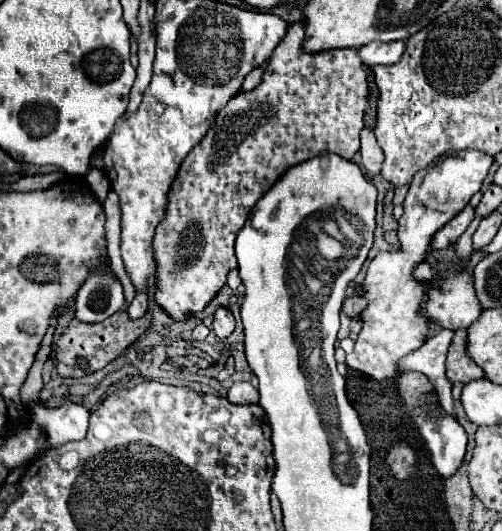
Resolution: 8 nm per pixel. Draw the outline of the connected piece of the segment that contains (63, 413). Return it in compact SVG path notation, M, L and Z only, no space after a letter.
M67 402L59 408L45 408L41 404L35 404L31 408L31 420L47 432L48 442L45 448L53 448L71 440L81 440L87 434L89 416L91 410L85 404L77 402Z

